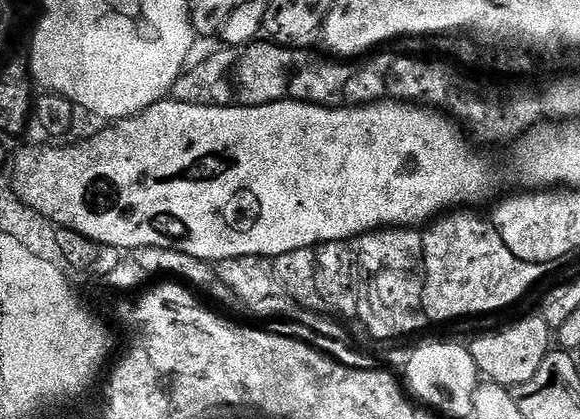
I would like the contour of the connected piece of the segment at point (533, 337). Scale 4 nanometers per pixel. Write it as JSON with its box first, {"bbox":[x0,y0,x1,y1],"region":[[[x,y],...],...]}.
{"bbox":[469,313,553,389],"region":[[[535,313],[528,319],[519,319],[500,331],[491,331],[488,335],[479,335],[469,343],[473,361],[484,380],[502,387],[513,389],[525,385],[537,374],[541,361],[553,349],[553,329],[543,319],[542,314]]]}

